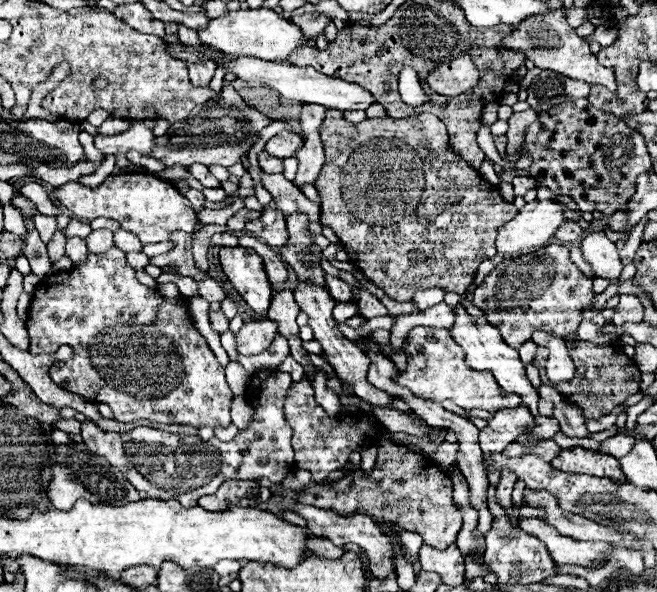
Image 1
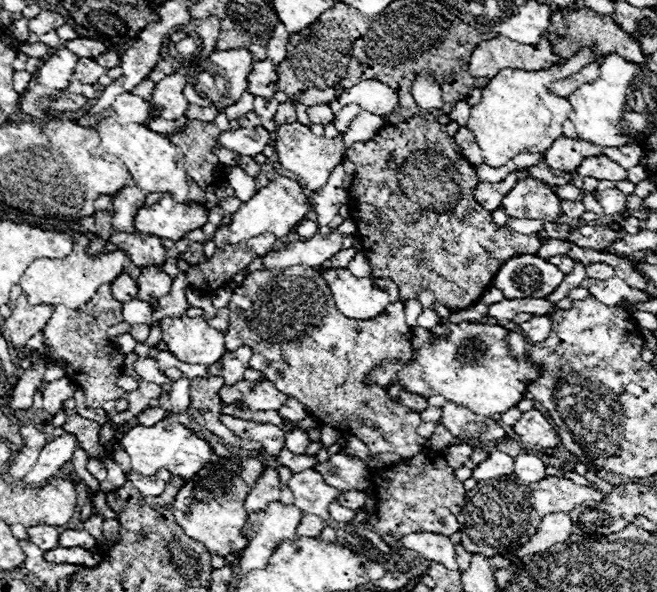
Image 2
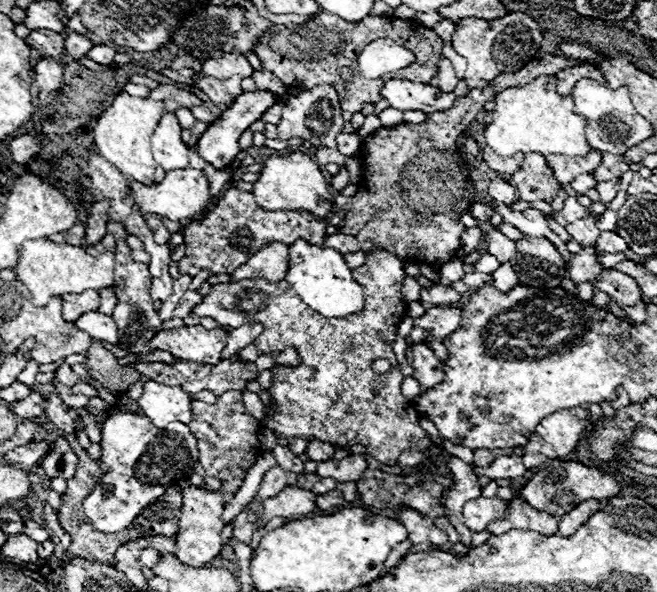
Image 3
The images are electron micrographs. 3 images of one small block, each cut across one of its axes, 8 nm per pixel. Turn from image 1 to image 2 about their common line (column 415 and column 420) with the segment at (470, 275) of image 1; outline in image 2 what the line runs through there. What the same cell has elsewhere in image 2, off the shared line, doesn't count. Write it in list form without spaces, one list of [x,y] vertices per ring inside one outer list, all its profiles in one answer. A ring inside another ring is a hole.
[[[422,114],[422,116],[414,116],[410,118],[408,122],[402,122],[402,124],[384,124],[378,134],[368,140],[368,142],[356,142],[348,152],[346,152],[346,158],[350,162],[354,162],[356,166],[356,172],[354,172],[354,178],[352,178],[352,184],[348,188],[348,208],[350,208],[350,218],[354,220],[356,228],[358,228],[358,240],[362,244],[362,252],[364,256],[370,260],[370,270],[372,270],[372,278],[390,278],[398,284],[400,288],[400,298],[402,300],[410,300],[410,298],[418,298],[420,292],[434,292],[438,302],[444,304],[446,308],[450,308],[452,312],[454,310],[460,310],[460,308],[466,308],[470,304],[474,304],[490,286],[498,266],[502,262],[506,262],[508,258],[516,256],[516,254],[536,254],[538,248],[542,246],[540,240],[538,240],[538,234],[520,234],[520,232],[514,232],[510,228],[496,228],[496,224],[492,222],[492,214],[488,214],[488,210],[484,210],[476,200],[474,200],[474,194],[472,190],[478,186],[478,174],[476,174],[476,168],[460,154],[454,138],[448,136],[446,132],[446,126],[444,124],[438,124],[436,116],[434,114]]]

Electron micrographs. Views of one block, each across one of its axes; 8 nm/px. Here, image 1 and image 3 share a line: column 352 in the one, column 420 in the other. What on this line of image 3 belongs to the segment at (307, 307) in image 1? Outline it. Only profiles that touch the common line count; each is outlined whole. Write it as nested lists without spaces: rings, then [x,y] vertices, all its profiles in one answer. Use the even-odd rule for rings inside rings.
[[[416,342],[412,348],[408,346],[406,358],[408,358],[408,364],[416,370],[414,378],[420,382],[422,392],[426,392],[428,388],[434,388],[444,380],[442,362],[434,356],[434,352],[424,342]]]

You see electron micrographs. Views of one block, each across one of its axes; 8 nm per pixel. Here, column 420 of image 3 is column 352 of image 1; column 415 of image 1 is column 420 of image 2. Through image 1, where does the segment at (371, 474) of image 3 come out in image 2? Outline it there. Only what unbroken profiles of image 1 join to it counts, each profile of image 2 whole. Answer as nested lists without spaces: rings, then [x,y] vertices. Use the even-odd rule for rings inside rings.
[[[430,449],[429,455],[422,451],[418,456],[377,472],[380,478],[372,480],[374,492],[378,494],[378,522],[374,526],[376,534],[396,532],[408,536],[412,532],[434,532],[450,536],[460,530],[456,516],[464,506],[464,484],[454,476],[454,470],[440,452]]]

